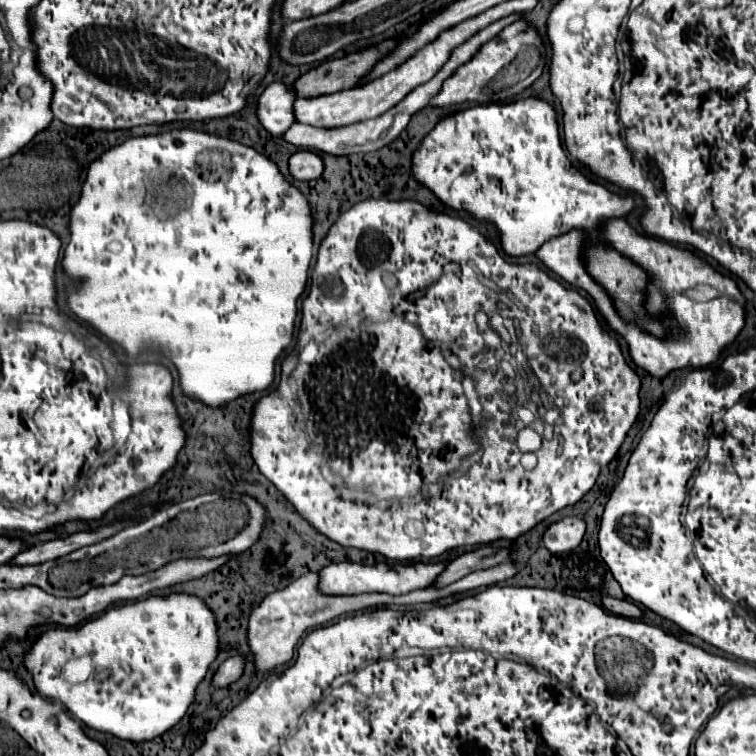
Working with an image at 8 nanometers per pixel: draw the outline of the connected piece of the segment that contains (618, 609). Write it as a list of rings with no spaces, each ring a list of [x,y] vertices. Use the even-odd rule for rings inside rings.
[[[603,596],[603,602],[601,602],[609,612],[613,614],[619,614],[619,616],[629,616],[629,618],[641,618],[643,612],[637,604],[629,602],[629,600],[617,600],[617,598],[611,598],[611,596]]]

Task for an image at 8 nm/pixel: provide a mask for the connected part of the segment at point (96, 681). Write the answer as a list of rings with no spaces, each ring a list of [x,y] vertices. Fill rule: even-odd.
[[[185,592],[149,596],[141,602],[125,602],[79,626],[67,630],[55,626],[41,632],[23,654],[23,666],[31,672],[39,694],[61,700],[65,708],[89,728],[129,742],[153,740],[169,732],[187,714],[189,706],[195,702],[199,684],[219,656],[219,630],[213,614],[215,612],[199,596]],[[69,658],[74,658],[74,671],[80,671],[80,681],[85,681],[83,684],[69,684],[65,680],[63,668]]]

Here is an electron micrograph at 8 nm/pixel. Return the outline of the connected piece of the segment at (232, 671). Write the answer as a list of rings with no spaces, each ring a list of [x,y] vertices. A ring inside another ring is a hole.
[[[237,654],[237,656],[227,658],[227,660],[219,666],[219,672],[213,676],[213,684],[215,684],[217,688],[221,688],[221,686],[227,686],[227,684],[239,680],[241,674],[243,674],[243,670],[245,670],[245,664],[247,664],[247,656]]]

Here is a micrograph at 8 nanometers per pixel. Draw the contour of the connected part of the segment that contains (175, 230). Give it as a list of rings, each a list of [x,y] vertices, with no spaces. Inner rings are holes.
[[[189,128],[129,138],[127,142],[103,152],[97,160],[89,164],[81,196],[77,198],[77,202],[73,204],[69,212],[71,238],[61,260],[65,282],[67,282],[65,286],[67,308],[79,318],[85,318],[107,340],[121,346],[129,358],[137,358],[141,352],[157,352],[157,348],[165,352],[179,372],[179,386],[187,398],[195,398],[209,408],[227,406],[229,402],[245,394],[263,392],[265,388],[269,388],[275,380],[277,358],[293,342],[293,330],[295,330],[295,320],[298,314],[297,302],[307,286],[309,266],[313,258],[313,224],[315,224],[315,218],[311,212],[309,198],[281,174],[279,166],[271,158],[267,158],[265,154],[257,152],[251,146],[245,146],[225,136],[207,134],[207,132],[189,130]],[[259,202],[263,202],[263,218],[257,216]]]

